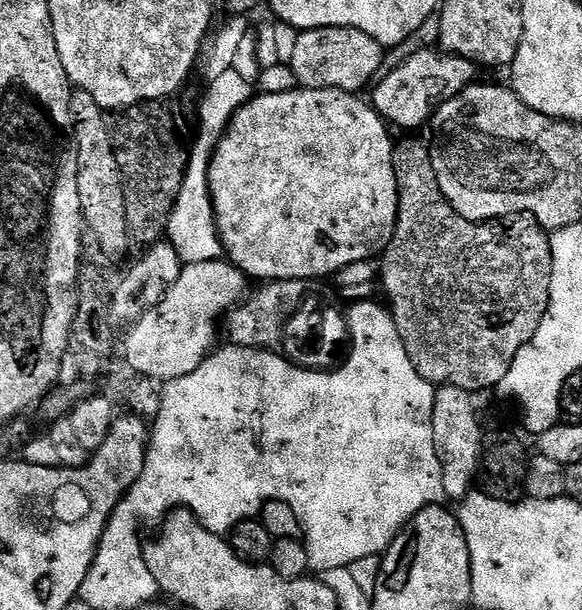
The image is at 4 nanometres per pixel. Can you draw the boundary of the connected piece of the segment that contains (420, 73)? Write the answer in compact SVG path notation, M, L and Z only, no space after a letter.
M443 48L417 52L375 83L370 101L385 122L393 127L401 126L404 132L416 132L419 126L427 127L431 123L432 115L440 106L473 85L477 81L476 73L478 67L475 62L450 54Z

